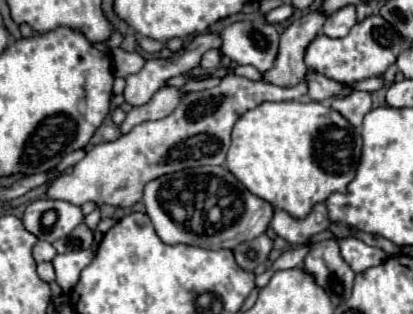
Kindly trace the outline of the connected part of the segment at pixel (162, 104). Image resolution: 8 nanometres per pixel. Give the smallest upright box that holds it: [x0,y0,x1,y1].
[120,87,184,135]

